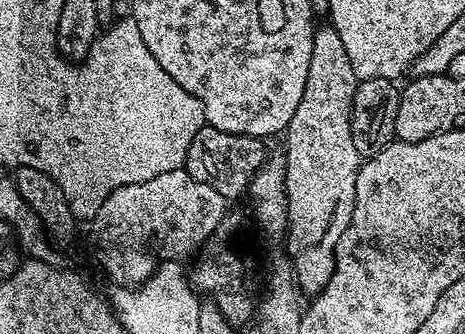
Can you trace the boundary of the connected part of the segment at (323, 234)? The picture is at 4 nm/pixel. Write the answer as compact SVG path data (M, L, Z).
M331 24L317 25L312 36L312 55L310 56L310 72L306 76L306 92L302 92L302 101L299 102L298 109L295 110L288 125L286 131L288 143L285 144L285 152L283 151L282 154L284 167L286 168L286 200L288 201L288 228L286 231L288 246L286 245L286 254L292 263L292 273L297 287L305 295L308 293L308 296L319 294L322 288L326 288L326 284L330 284L330 276L334 276L334 268L336 267L338 240L342 240L342 232L346 232L346 228L350 224L350 216L354 216L356 181L362 161L362 155L358 152L358 148L354 148L354 136L352 135L352 97L357 85L358 79L354 72L354 64L350 64L350 56L346 56L346 47L342 44L342 36L338 36L338 32Z

